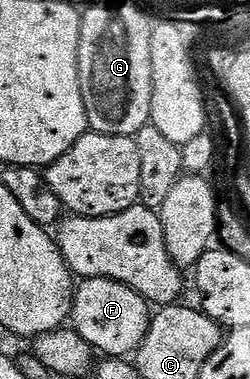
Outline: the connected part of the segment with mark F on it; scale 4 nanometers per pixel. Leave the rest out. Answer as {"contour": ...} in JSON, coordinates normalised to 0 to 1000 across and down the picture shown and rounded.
{"contour":[[[364,734],[360,739],[328,736],[304,752],[292,776],[284,863],[408,942],[500,945],[544,931],[548,916],[588,881],[600,842],[596,794],[476,744],[428,734]]]}

